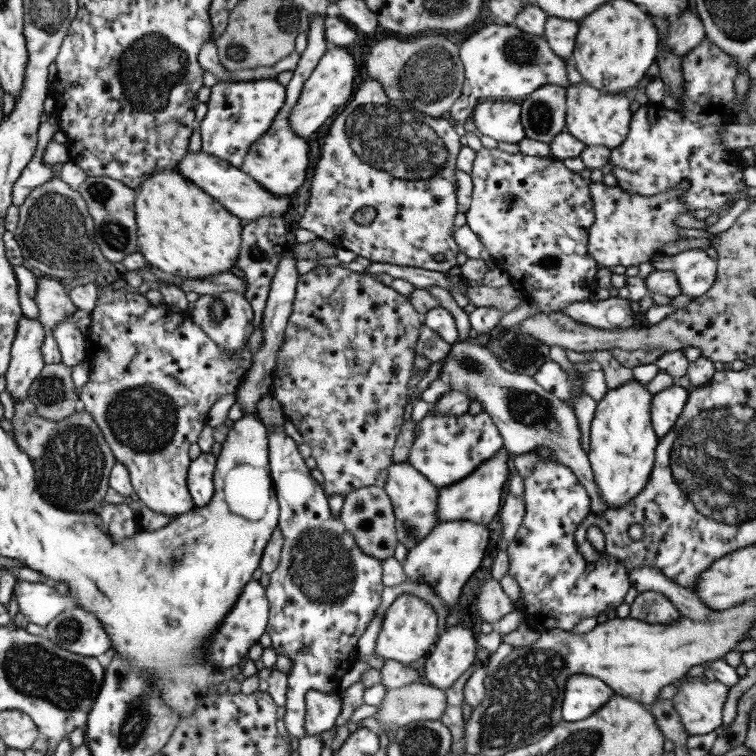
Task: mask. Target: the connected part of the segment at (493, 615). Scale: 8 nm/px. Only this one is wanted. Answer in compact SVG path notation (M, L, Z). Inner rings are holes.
M489 578L483 582L477 596L476 613L485 622L497 622L513 611L514 604L507 598L497 581Z

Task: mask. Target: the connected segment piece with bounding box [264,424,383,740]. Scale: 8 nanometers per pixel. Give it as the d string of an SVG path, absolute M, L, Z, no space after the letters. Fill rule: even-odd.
M283 424L266 430L268 468L278 503L277 529L281 532L283 544L277 568L269 574L269 585L264 588L268 601L265 632L271 639L269 647L277 655L285 655L291 660L291 667L285 673L287 684L282 720L285 733L299 740L307 736L303 727L305 692L338 692L341 678L358 658L355 644L374 616L381 599L381 562L361 552L355 546L353 538L344 530L343 524L333 518L327 506L328 498L320 484L311 477L310 470L297 451L297 444L283 431Z

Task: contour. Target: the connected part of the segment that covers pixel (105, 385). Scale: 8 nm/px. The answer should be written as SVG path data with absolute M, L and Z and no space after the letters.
M109 285L96 286L96 288L97 300L95 300L95 306L89 314L91 324L89 324L89 328L85 332L88 345L87 364L89 365L89 372L85 385L81 386L81 389L77 391L79 409L91 414L91 418L97 424L97 428L101 430L114 460L127 468L132 490L144 506L158 514L165 514L173 518L194 508L186 488L186 473L190 464L187 448L197 442L197 436L199 436L201 428L206 425L209 407L221 397L232 397L238 386L237 380L250 367L251 352L248 343L245 343L243 349L237 351L237 353L223 353L217 347L217 343L207 337L205 331L192 321L191 316L187 315L187 311L173 313L164 304L151 305L143 295L127 292L123 288L113 290Z

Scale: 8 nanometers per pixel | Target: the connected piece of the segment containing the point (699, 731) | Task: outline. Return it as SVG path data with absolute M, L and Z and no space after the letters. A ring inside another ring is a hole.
M709 676L706 681L690 677L687 681L674 683L678 687L671 703L688 736L705 735L720 727L722 706L728 692L725 684Z

